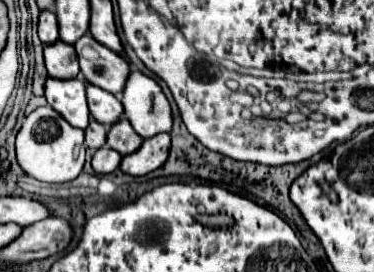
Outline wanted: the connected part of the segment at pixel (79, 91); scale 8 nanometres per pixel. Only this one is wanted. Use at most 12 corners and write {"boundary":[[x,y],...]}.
{"boundary":[[46,78],[48,104],[72,126],[90,120],[84,82]]}

